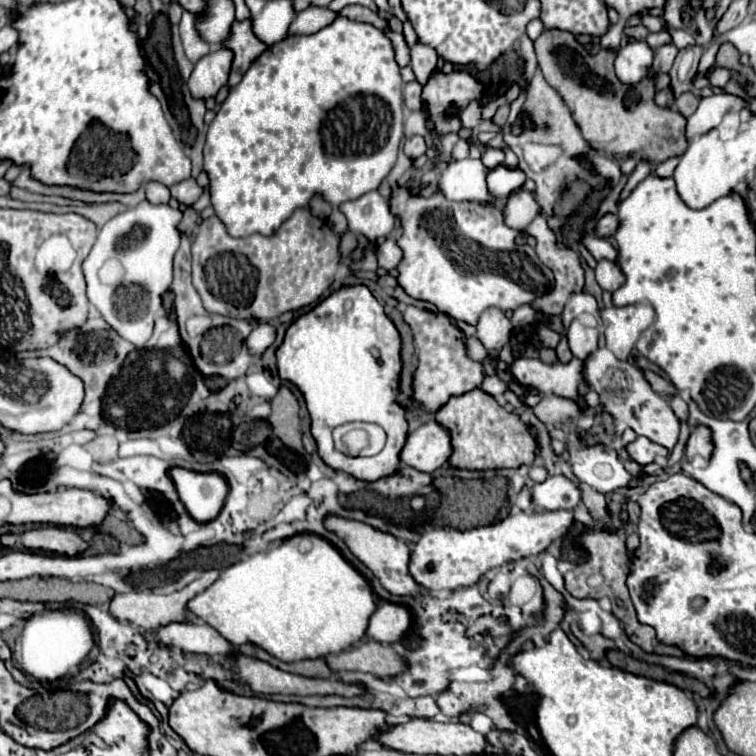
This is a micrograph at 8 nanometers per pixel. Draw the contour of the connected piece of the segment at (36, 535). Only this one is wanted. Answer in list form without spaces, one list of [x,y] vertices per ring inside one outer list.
[[[47,526],[47,528],[29,530],[23,534],[1,536],[1,544],[5,548],[13,548],[15,542],[21,544],[23,548],[45,550],[45,552],[55,552],[63,556],[79,556],[89,548],[89,542],[85,542],[73,528],[65,528],[65,526]]]

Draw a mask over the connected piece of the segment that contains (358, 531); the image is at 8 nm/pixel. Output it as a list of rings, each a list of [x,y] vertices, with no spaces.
[[[325,516],[323,524],[329,532],[337,534],[349,546],[349,550],[381,580],[385,590],[389,590],[391,594],[419,594],[421,592],[419,584],[407,572],[409,546],[403,544],[403,540],[395,538],[389,532],[379,532],[377,528],[371,528],[365,522],[349,520],[349,518],[341,518],[341,516]]]

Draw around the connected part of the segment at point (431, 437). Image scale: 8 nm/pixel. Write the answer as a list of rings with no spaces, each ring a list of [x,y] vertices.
[[[429,420],[427,424],[419,426],[417,430],[413,430],[407,436],[405,448],[401,450],[401,462],[405,462],[407,466],[421,470],[421,472],[435,472],[437,468],[441,468],[443,464],[447,464],[451,458],[451,434],[437,422],[437,420]]]

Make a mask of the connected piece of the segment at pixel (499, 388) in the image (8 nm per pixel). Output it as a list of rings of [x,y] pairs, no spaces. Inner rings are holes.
[[[485,374],[483,384],[481,384],[481,390],[487,392],[487,394],[491,394],[491,396],[497,396],[497,394],[503,394],[507,390],[507,384],[499,376],[495,376],[495,374],[493,376],[487,376]]]

